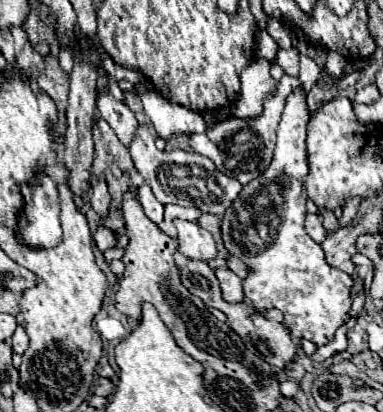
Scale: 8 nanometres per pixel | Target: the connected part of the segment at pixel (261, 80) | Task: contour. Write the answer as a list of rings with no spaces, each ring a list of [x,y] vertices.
[[[267,59],[253,61],[241,75],[241,97],[231,107],[231,115],[239,119],[253,119],[261,115],[263,101],[275,89],[277,81],[269,75],[271,63]]]

